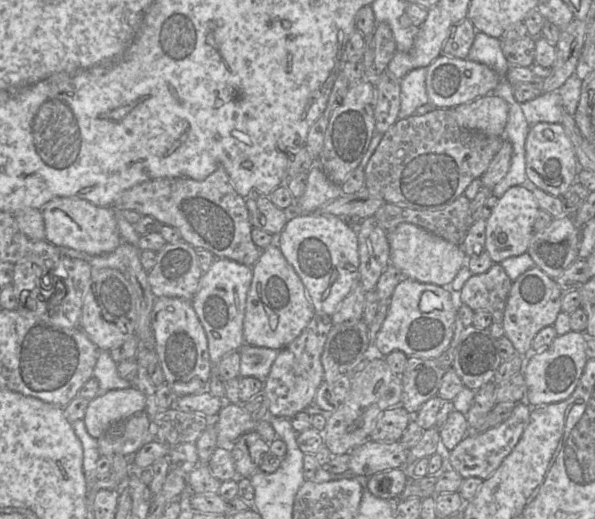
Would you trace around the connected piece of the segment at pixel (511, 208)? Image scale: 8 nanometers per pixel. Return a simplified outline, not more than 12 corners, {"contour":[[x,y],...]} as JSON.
{"contour":[[513,186],[486,219],[494,263],[527,252],[540,208]]}

